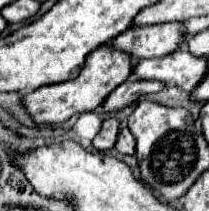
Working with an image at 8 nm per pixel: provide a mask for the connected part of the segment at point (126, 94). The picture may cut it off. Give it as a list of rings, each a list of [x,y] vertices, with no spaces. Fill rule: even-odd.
[[[131,78],[131,80],[127,80],[127,82],[123,82],[121,86],[117,86],[117,88],[107,96],[107,100],[103,102],[101,110],[103,110],[103,112],[121,110],[121,108],[137,102],[137,100],[139,100],[139,94],[143,94],[143,96],[153,96],[153,94],[161,92],[163,88],[165,88],[165,84],[159,82],[159,80],[135,80],[135,78]]]

